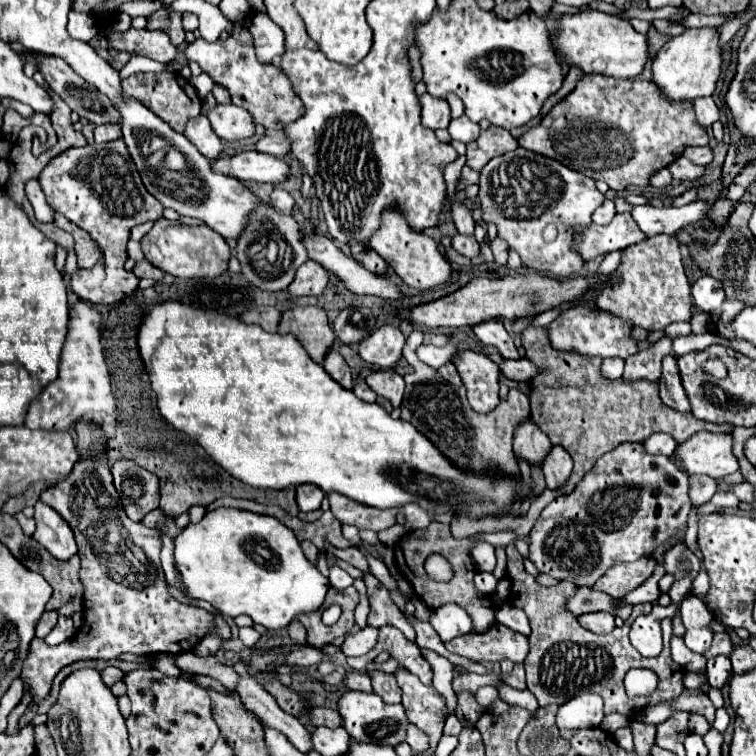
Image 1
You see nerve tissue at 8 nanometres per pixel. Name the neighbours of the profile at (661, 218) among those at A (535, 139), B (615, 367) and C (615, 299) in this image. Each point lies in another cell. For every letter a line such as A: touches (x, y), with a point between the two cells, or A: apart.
A: apart
B: apart
C: touches (661, 233)

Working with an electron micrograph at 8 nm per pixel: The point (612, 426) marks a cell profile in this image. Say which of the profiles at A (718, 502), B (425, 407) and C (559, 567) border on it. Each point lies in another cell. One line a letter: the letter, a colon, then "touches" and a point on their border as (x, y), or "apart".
A: apart
B: touches (528, 398)
C: touches (602, 455)

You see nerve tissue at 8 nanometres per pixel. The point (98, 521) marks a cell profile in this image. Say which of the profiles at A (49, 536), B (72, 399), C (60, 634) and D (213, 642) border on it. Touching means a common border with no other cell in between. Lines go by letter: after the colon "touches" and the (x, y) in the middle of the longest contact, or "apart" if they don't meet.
A: touches (64, 519)
B: touches (94, 421)
C: touches (59, 643)
D: touches (199, 641)

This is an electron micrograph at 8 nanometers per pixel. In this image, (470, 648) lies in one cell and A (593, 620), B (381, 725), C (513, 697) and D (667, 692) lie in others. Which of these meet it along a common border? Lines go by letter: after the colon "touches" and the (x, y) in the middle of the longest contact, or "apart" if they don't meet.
A: apart
B: apart
C: apart
D: touches (529, 649)

